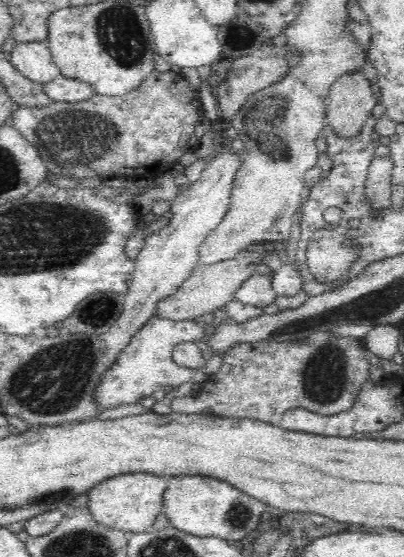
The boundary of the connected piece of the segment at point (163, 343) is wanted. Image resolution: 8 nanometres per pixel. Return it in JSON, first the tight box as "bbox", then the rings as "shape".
{"bbox":[95,314,213,409],"shape":[[[154,314],[131,338],[114,367],[102,377],[102,382],[95,391],[95,398],[99,399],[99,403],[107,409],[111,406],[139,402],[141,398],[151,396],[166,385],[172,386],[175,390],[186,390],[189,386],[200,389],[207,381],[207,373],[198,368],[179,366],[172,359],[172,353],[175,345],[181,342],[196,342],[203,345],[211,335],[213,326],[211,321],[199,323],[199,316],[174,320],[165,318],[161,314]]]}

